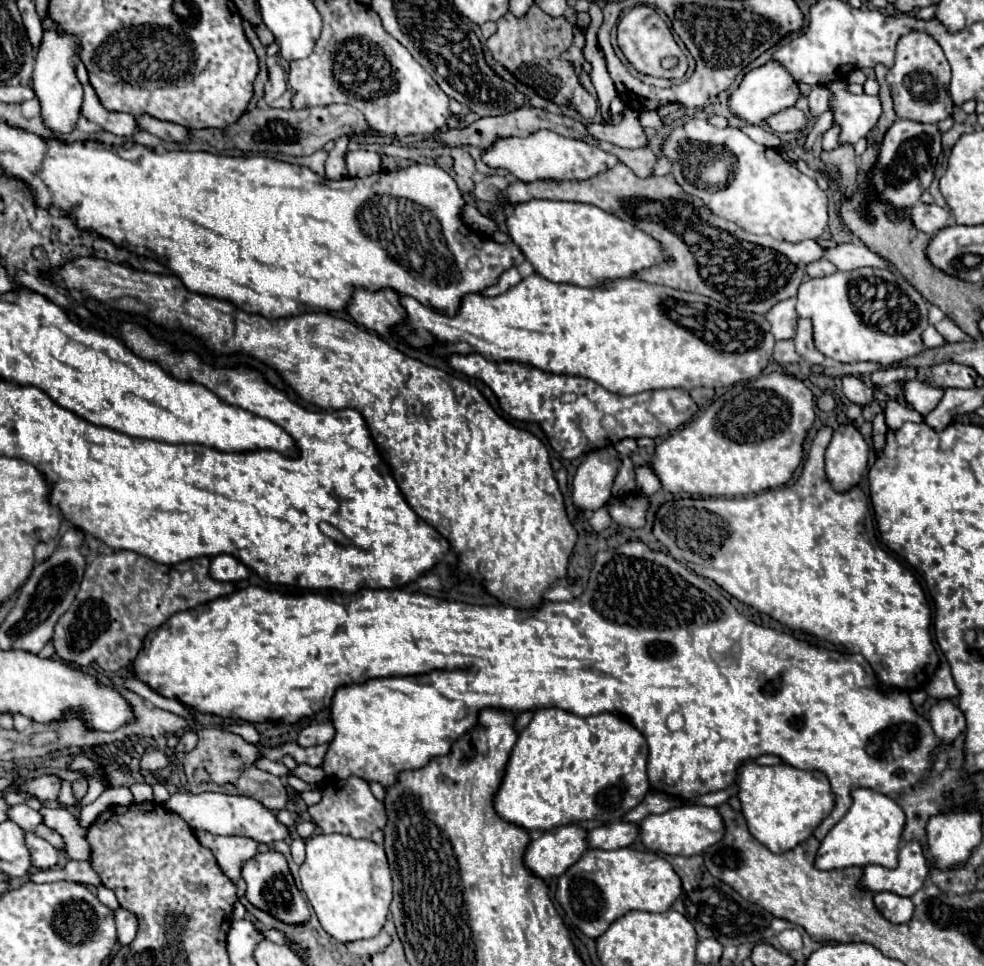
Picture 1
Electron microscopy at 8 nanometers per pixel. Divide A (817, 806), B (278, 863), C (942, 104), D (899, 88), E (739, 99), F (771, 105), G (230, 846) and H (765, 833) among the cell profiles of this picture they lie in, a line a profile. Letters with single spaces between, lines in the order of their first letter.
A H
B
C D
E F
G

